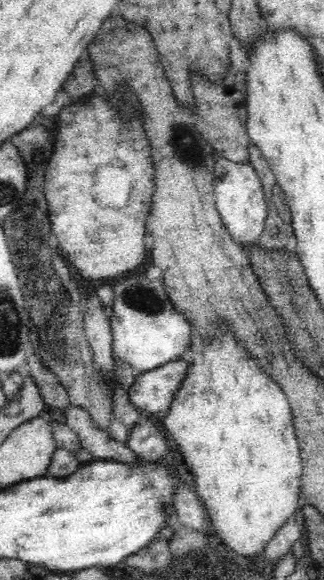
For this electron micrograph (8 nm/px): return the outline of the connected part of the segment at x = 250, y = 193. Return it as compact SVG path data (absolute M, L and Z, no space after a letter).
M218 157L213 174L217 210L229 234L240 245L256 242L264 232L271 205L257 169L251 165L251 161L235 162L233 159Z

